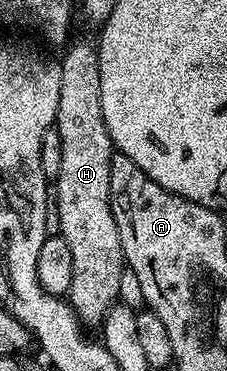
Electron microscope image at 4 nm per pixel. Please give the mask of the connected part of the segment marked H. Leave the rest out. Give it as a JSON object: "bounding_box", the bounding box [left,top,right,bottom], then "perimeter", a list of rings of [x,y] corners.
{"bounding_box":[54,40,126,325],"perimeter":[[[80,40],[69,43],[59,57],[62,70],[62,90],[58,90],[58,110],[54,127],[62,138],[62,170],[54,181],[54,216],[60,219],[58,234],[70,246],[74,257],[74,282],[70,282],[67,301],[72,305],[81,325],[103,325],[104,316],[117,303],[120,295],[120,279],[126,271],[122,242],[118,238],[118,222],[110,210],[110,162],[113,146],[106,122],[102,118],[102,78],[100,77],[100,54],[95,43]]]}

